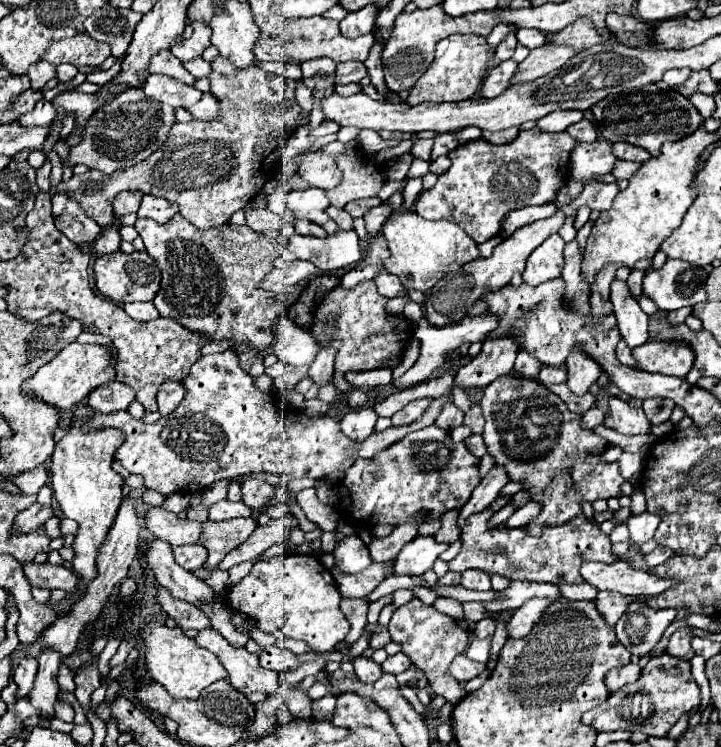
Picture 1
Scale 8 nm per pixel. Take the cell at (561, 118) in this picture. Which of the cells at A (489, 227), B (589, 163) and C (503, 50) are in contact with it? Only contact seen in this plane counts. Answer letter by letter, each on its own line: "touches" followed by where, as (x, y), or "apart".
A: touches (549, 131)
B: apart
C: apart

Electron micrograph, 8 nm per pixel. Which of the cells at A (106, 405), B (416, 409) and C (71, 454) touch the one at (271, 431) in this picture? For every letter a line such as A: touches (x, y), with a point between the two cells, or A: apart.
A: touches (102, 412)
B: touches (416, 420)
C: touches (103, 428)

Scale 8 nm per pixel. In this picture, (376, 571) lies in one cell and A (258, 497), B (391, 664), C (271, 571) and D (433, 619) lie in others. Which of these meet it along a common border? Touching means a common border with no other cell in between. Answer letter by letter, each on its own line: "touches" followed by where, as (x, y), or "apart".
A: apart
B: apart
C: touches (337, 586)
D: apart

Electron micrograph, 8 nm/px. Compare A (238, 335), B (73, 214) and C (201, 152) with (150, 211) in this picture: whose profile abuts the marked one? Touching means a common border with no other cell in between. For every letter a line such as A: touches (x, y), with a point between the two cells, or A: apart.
A: touches (158, 221)
B: apart
C: touches (166, 199)

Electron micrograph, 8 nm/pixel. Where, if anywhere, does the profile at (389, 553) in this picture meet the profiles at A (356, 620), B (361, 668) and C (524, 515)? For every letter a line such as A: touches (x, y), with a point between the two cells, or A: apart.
A: apart
B: apart
C: apart

